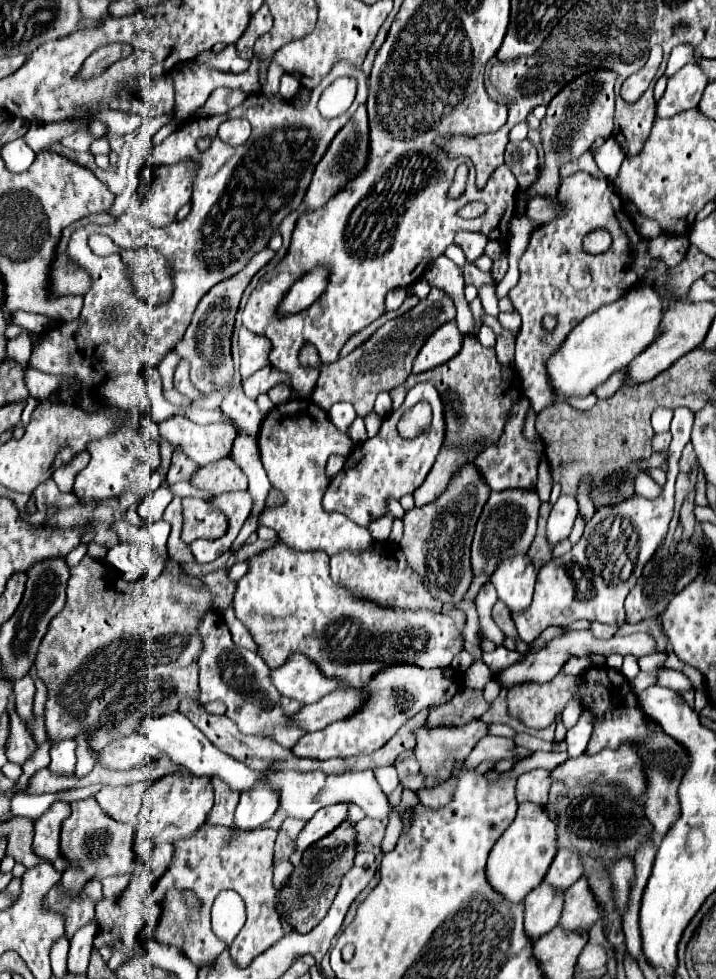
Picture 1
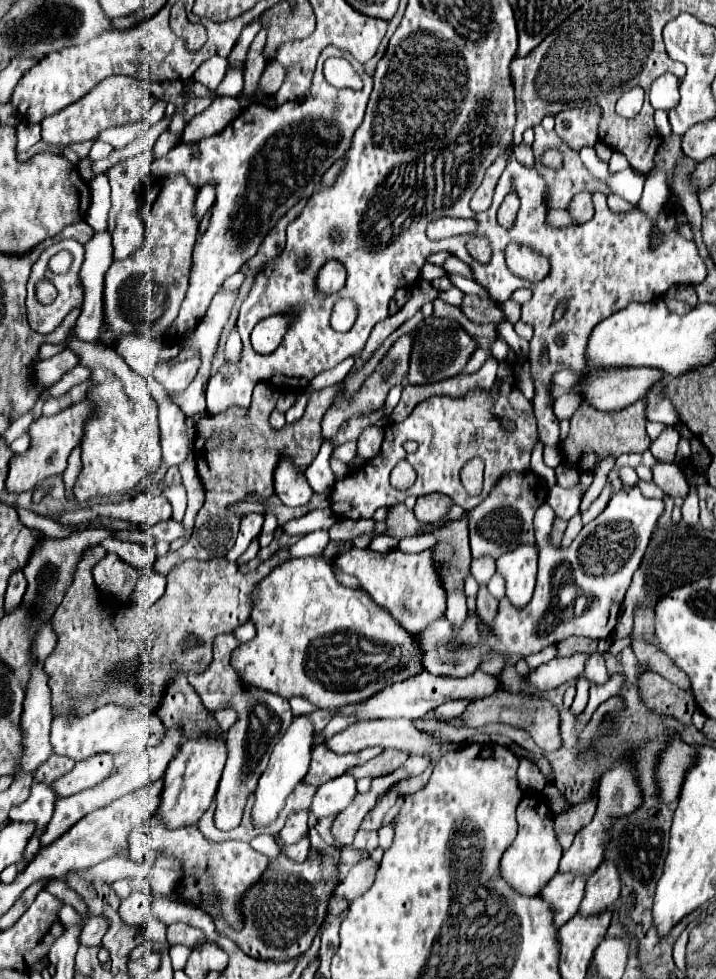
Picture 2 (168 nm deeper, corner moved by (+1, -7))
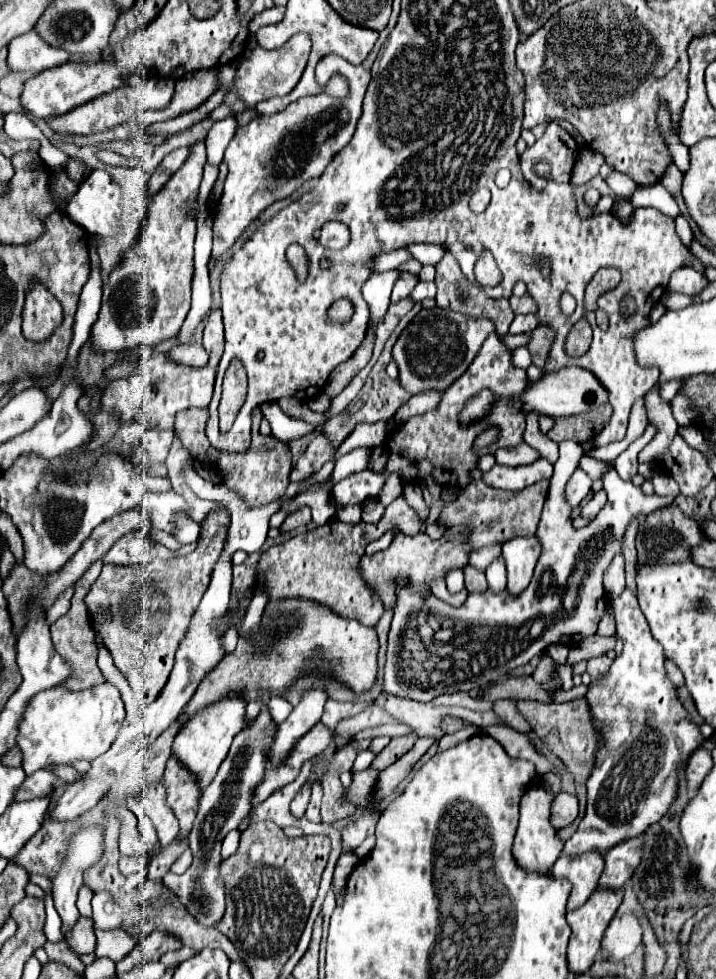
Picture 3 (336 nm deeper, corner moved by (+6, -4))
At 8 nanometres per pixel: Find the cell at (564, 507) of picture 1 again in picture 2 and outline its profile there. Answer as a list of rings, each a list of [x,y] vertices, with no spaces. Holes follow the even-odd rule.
[[[580,471],[580,483],[572,489],[562,489],[562,487],[552,487],[550,489],[550,497],[548,497],[548,505],[554,509],[556,517],[560,519],[572,519],[578,513],[580,507],[580,499],[584,495],[584,491],[588,491],[590,483],[592,483],[594,473],[592,471]]]

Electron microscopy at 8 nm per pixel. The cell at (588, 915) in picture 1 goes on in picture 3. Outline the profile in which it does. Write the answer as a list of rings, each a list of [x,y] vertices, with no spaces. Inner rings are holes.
[[[639,838],[625,840],[613,846],[603,858],[605,858],[605,868],[597,888],[619,890],[631,878],[631,874],[641,862],[641,840]]]

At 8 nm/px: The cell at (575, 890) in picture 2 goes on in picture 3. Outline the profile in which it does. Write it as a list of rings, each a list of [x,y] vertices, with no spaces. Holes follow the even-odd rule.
[[[587,852],[581,856],[565,856],[561,854],[551,868],[551,876],[557,880],[571,882],[571,894],[567,902],[567,910],[579,908],[587,902],[591,892],[597,888],[597,880],[603,870],[603,854]]]

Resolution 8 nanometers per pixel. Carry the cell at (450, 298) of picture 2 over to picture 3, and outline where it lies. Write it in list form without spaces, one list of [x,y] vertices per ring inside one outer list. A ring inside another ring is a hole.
[[[419,282],[417,288],[411,292],[411,296],[415,302],[421,302],[425,298],[435,298],[435,292],[437,292],[435,282]]]

